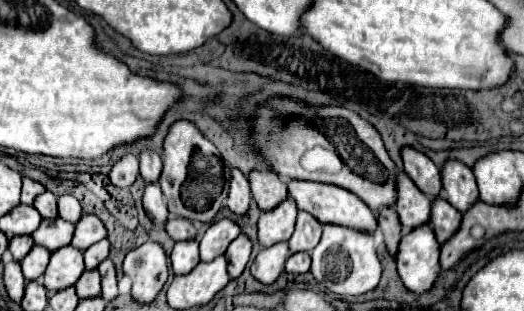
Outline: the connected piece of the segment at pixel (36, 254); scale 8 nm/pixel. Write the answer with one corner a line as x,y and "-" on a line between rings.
35,244
29,254
21,260
21,266
23,266
23,276
27,280
41,280
43,276
43,270
47,268
47,262
49,262
49,250
45,246
39,246

